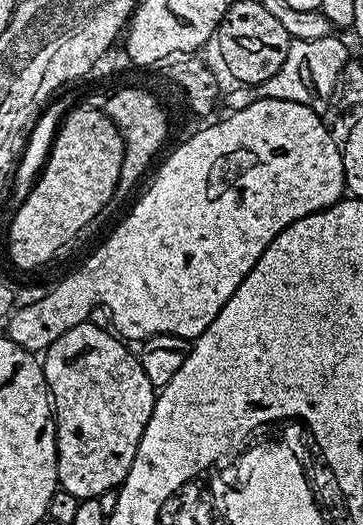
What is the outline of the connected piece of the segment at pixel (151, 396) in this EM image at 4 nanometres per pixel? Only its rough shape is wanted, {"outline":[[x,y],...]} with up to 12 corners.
{"outline":[[90,322],[42,353],[59,487],[118,489],[157,390]]}

